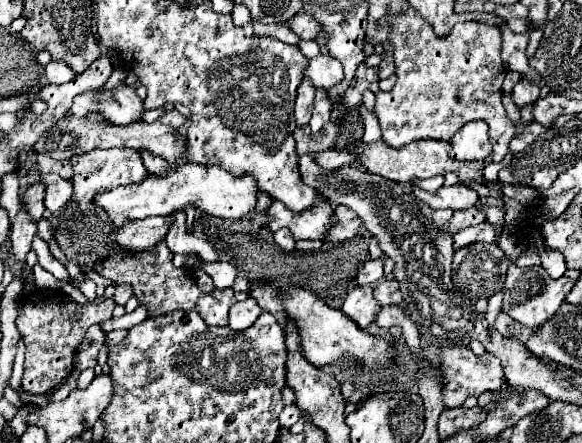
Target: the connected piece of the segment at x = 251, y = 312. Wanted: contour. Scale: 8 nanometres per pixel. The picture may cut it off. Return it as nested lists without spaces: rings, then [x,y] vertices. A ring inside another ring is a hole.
[[[246,298],[244,302],[236,302],[232,308],[230,308],[230,322],[228,326],[232,330],[246,330],[250,328],[256,318],[262,314],[262,308],[256,304],[254,298]]]

